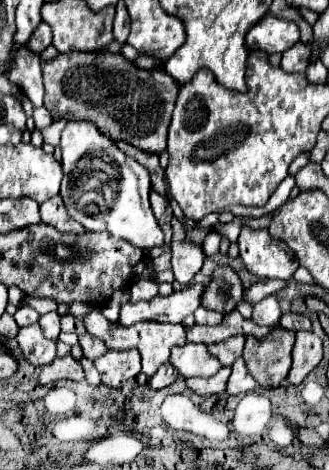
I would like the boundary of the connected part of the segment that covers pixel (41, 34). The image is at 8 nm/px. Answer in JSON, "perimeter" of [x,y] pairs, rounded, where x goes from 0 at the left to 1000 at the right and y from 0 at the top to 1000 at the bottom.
{"perimeter":[[[125,47],[125,51],[112,55],[112,64],[94,72],[94,81],[88,81],[88,89],[82,89],[82,102],[88,102],[94,111],[106,111],[106,115],[125,115],[125,111],[155,94],[155,85],[161,85],[155,55],[149,55],[143,47]]]}

